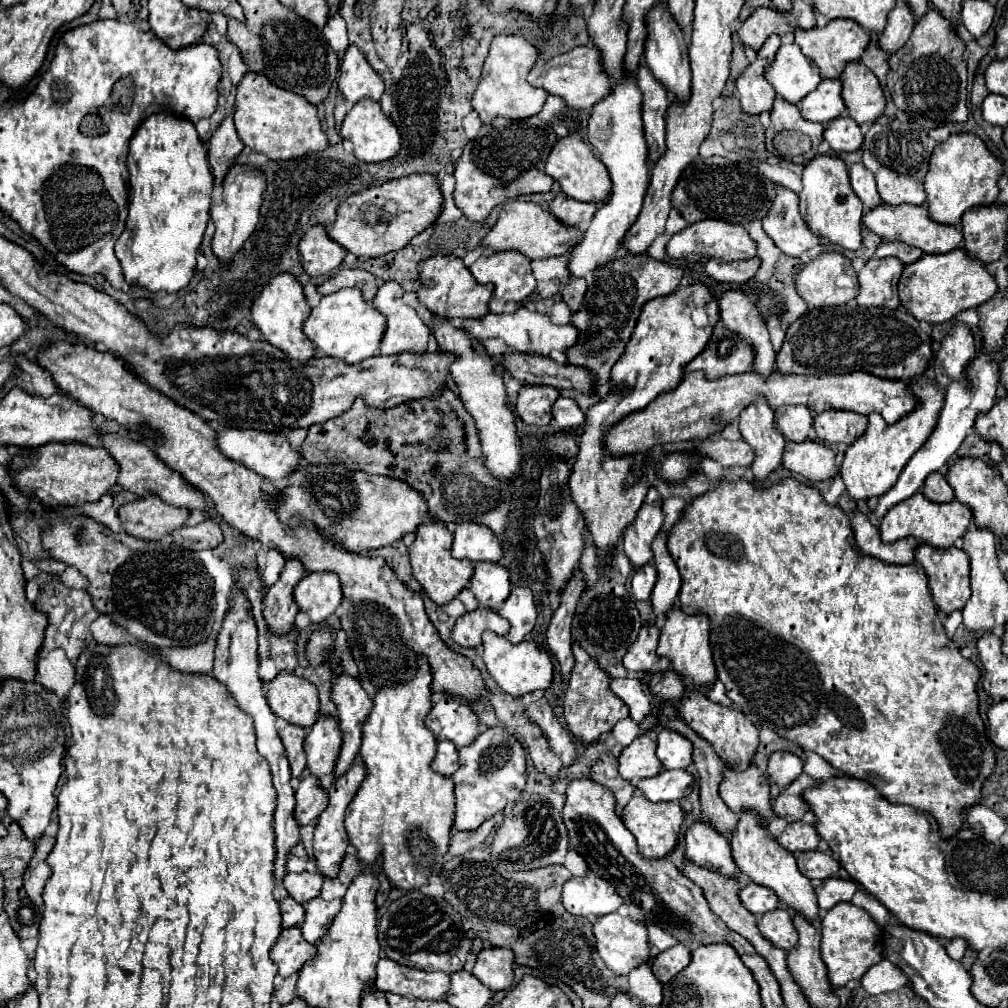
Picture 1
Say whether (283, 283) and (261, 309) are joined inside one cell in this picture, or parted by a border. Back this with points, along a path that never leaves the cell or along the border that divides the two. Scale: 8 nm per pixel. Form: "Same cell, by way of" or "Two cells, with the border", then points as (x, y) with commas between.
Same cell, by way of (275, 287), (270, 298)

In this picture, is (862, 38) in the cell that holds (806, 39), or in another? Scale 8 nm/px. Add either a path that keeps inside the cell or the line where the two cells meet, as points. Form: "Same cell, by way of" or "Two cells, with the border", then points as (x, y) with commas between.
Same cell, by way of (832, 33), (849, 47)

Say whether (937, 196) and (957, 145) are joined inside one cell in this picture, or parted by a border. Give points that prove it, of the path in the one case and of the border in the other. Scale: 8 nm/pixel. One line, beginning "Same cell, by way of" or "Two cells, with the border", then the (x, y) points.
Same cell, by way of (954, 188), (957, 175)

